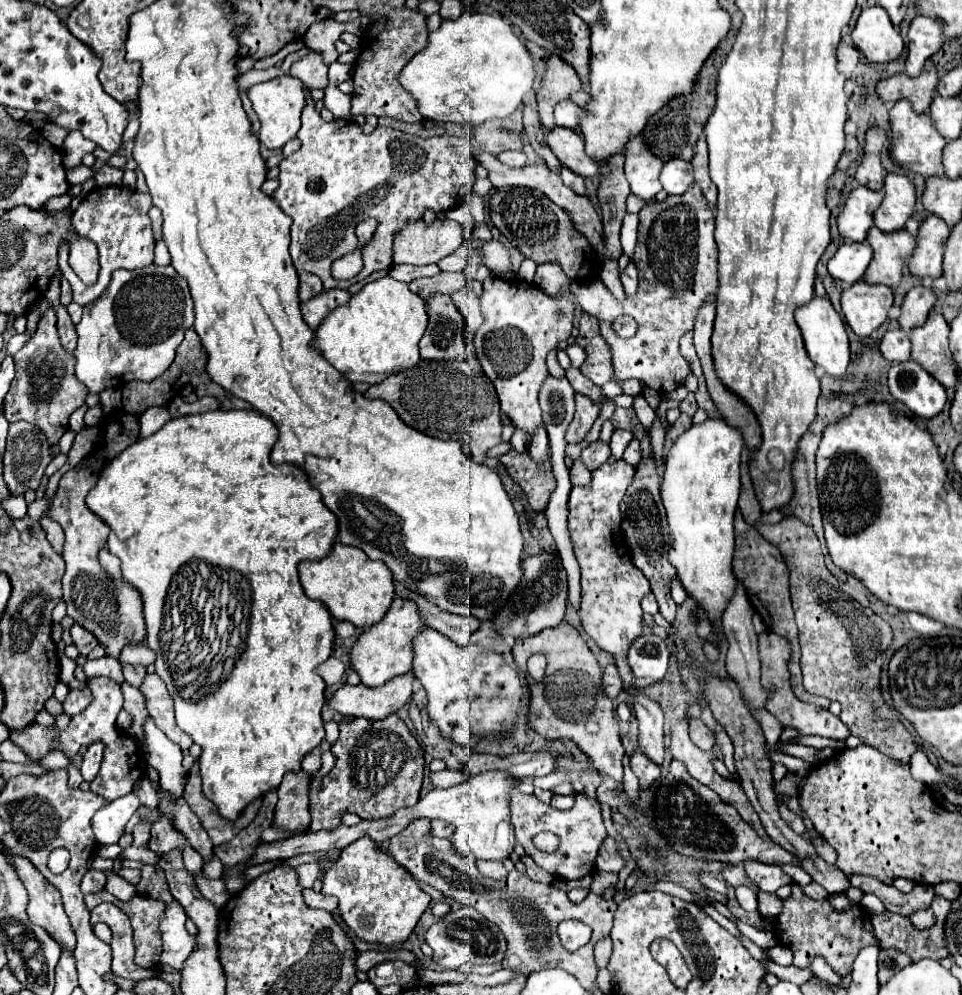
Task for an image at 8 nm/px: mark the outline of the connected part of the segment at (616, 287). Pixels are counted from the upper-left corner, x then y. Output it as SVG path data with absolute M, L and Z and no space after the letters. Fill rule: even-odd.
M605 261L603 267L601 267L601 273L599 273L599 279L603 281L603 285L605 285L613 295L617 295L619 299L625 299L623 285L621 285L621 281L619 281L617 261Z

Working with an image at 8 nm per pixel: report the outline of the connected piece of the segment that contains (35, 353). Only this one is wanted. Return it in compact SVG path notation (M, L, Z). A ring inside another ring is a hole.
M45 311L35 335L23 345L19 353L13 355L15 379L5 397L5 419L11 423L27 421L37 425L43 433L47 433L53 455L59 453L59 437L65 433L71 413L85 403L89 393L87 387L75 377L75 357L61 345L55 323L55 311Z

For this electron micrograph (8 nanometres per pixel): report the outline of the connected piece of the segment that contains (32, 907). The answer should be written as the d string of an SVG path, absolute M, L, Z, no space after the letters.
M3 847L3 851L13 859L17 875L29 893L27 913L31 921L35 921L39 927L45 927L59 945L73 951L75 935L71 933L71 925L67 925L67 915L63 913L63 905L59 901L59 891L35 869L27 857L13 855L9 847Z

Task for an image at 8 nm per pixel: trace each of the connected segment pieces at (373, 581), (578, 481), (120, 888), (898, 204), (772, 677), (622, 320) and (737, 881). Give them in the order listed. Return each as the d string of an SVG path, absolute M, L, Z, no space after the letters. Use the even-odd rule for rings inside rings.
M335 541L333 549L327 557L323 557L323 561L301 561L299 579L307 597L323 601L335 619L351 621L355 627L363 629L379 623L395 597L389 567L383 561L369 559L361 549L343 545L339 541Z
M575 459L571 469L569 469L569 477L571 477L571 483L573 485L587 485L591 483L591 473L589 469L583 465L581 459Z
M105 871L105 877L107 877L107 885L105 885L105 889L109 891L109 893L113 893L117 899L121 899L121 901L129 901L137 891L135 891L135 885L131 885L131 883L127 883L123 877L119 877L115 871Z
M889 173L885 177L883 191L885 191L885 197L883 197L881 205L877 207L877 211L873 213L875 225L887 233L903 229L907 219L915 211L915 187L913 187L913 183L903 175Z
M763 631L759 635L759 655L761 655L761 681L763 681L763 689L767 689L767 711L783 725L783 727L793 727L799 729L801 735L821 735L821 737L829 737L829 739L847 739L851 733L847 729L847 725L843 725L843 721L839 717L835 717L831 711L809 705L799 701L789 685L789 671L787 671L787 663L789 663L789 653L791 647L787 645L787 641L783 641L783 637L771 633L771 631Z
M623 315L623 317L617 317L611 327L613 327L613 331L615 331L619 337L633 337L633 335L635 335L635 329L637 329L637 323L635 323L633 317Z
M742 864L725 865L722 874L726 882L733 885L733 887L745 884L746 882L745 870Z

